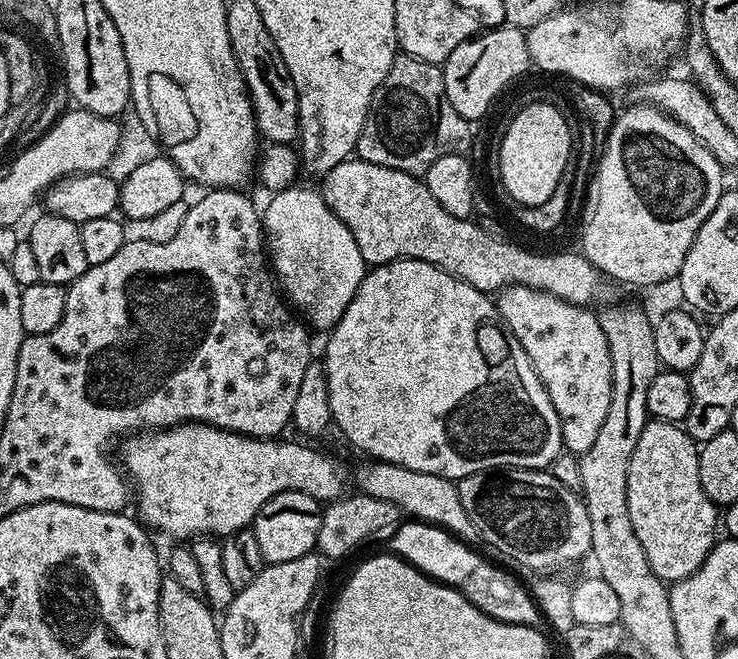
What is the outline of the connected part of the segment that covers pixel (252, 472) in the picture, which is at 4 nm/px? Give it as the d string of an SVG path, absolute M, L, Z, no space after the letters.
M195 422L191 424L175 424L172 428L161 428L159 430L149 430L146 432L141 432L139 434L132 434L127 437L123 441L124 444L124 464L122 460L122 468L123 471L126 473L127 479L130 481L131 487L134 489L134 508L136 504L136 508L140 513L138 513L139 519L143 521L145 525L149 529L157 528L160 532L165 532L168 536L173 536L176 539L176 542L188 542L191 541L193 538L223 538L228 536L232 532L237 532L238 530L242 530L243 528L249 527L252 521L255 520L256 515L262 510L262 506L266 506L266 502L270 502L270 498L274 498L279 494L279 492L305 492L307 496L312 496L316 500L321 502L331 502L334 500L341 499L349 491L348 488L348 480L350 484L350 476L347 476L344 473L344 468L342 465L339 464L338 461L335 460L332 456L323 456L322 453L319 452L316 448L307 448L304 444L295 444L292 440L284 440L285 438L261 438L259 436L243 436L240 432L227 432L225 428L216 428L213 424L197 424Z

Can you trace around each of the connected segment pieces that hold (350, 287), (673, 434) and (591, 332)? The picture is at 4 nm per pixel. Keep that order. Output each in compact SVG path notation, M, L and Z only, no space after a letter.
M297 182L286 190L271 193L269 200L272 201L262 208L266 252L270 257L271 271L278 281L283 295L290 301L291 307L313 329L316 327L331 330L342 318L346 306L350 306L350 298L354 298L354 294L362 282L366 265L362 258L362 250L358 250L358 242L354 242L354 234L350 234L350 230L344 225L342 218L338 218L338 214L334 214L334 210L330 210L330 206L326 206L323 195L317 189L315 192L312 188L303 188L302 184Z
M649 419L630 458L626 482L630 522L634 525L634 534L638 534L638 542L642 542L642 550L646 550L650 570L654 570L656 577L665 582L675 582L694 574L694 570L702 566L710 550L718 543L718 508L710 498L706 498L706 490L702 490L702 482L698 478L699 457L697 441L689 438L680 424Z
M521 284L503 289L494 303L505 328L518 338L546 394L550 394L550 402L560 416L563 447L575 454L590 450L594 438L598 438L598 430L602 430L602 422L606 422L612 393L610 346L599 315L592 313L591 307L571 304L549 292Z

